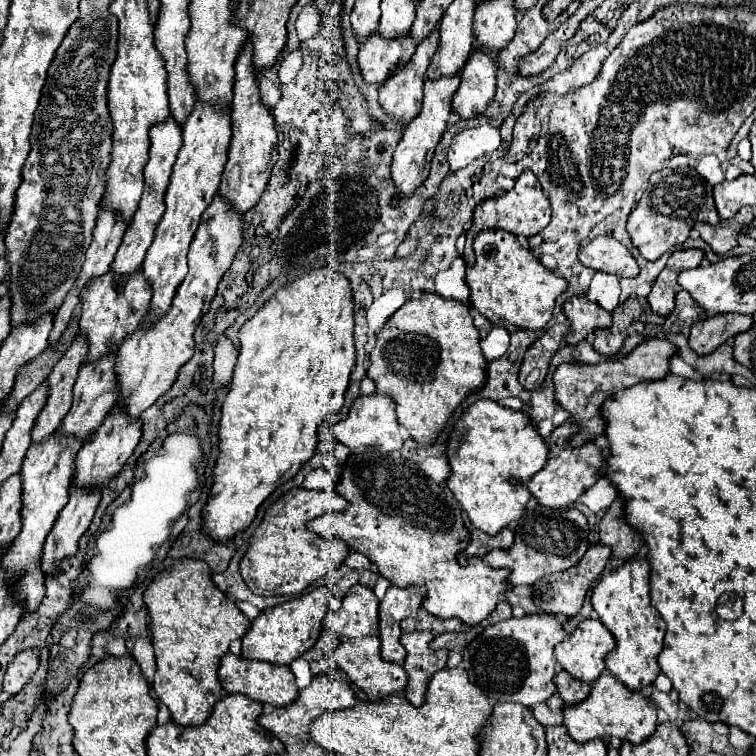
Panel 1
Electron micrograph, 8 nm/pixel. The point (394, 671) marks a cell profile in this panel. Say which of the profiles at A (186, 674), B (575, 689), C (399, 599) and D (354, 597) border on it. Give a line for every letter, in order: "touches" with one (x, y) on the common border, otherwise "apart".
A: apart
B: apart
C: touches (381, 654)
D: touches (360, 637)

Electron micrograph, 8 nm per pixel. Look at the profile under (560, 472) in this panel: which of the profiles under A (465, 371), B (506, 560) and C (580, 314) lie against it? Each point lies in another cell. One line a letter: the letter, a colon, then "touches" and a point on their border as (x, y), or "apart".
A: apart
B: touches (555, 508)
C: apart

